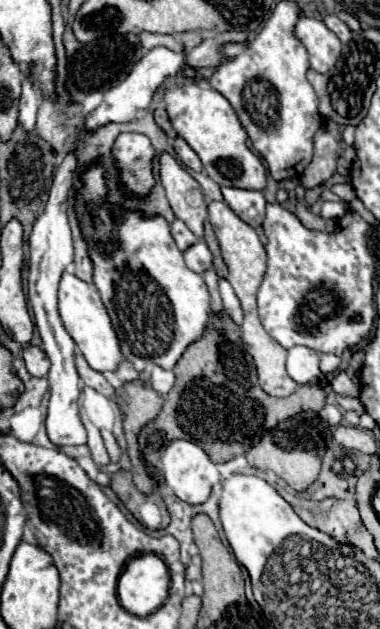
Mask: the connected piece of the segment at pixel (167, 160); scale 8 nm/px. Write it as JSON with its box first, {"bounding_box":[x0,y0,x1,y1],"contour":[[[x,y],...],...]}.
{"bounding_box":[158,151,206,237],"contour":[[[164,151],[158,157],[158,161],[160,161],[160,181],[166,189],[166,197],[168,197],[168,203],[172,207],[174,215],[180,221],[184,221],[192,233],[202,237],[206,205],[204,205],[204,201],[202,201],[202,207],[190,207],[190,203],[188,203],[188,193],[200,189],[198,181],[170,153]]]}

